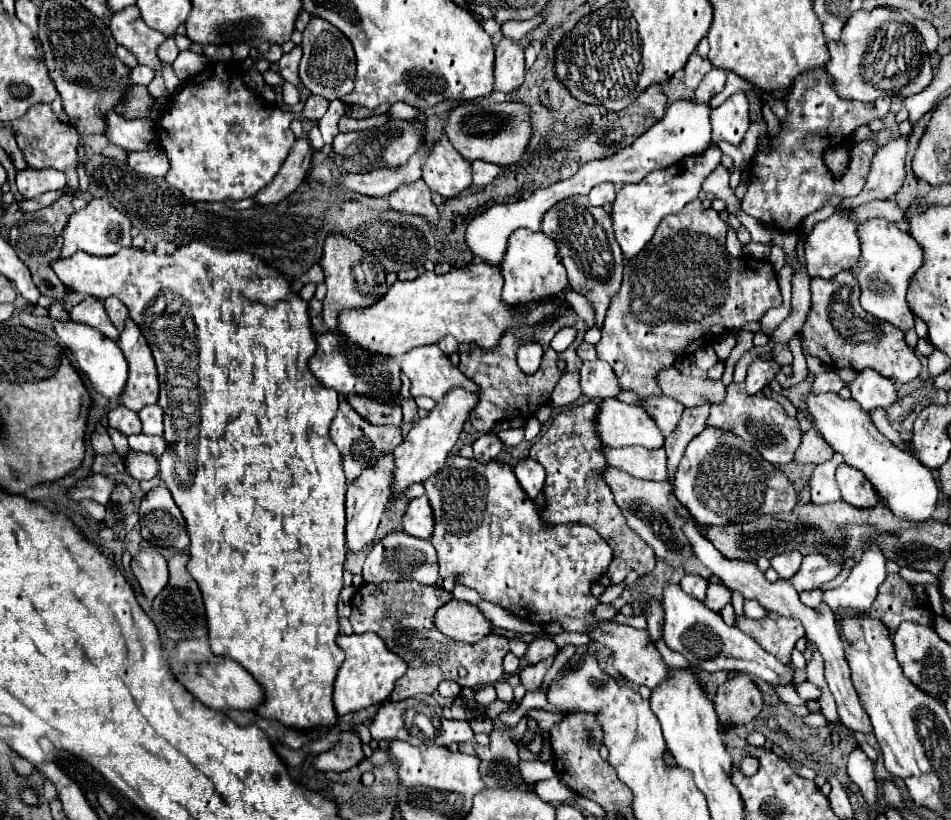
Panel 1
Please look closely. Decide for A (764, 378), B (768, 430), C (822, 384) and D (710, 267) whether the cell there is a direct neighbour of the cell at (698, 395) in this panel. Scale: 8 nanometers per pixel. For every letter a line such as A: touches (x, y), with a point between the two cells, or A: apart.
A: apart
B: touches (723, 398)
C: apart
D: touches (656, 380)

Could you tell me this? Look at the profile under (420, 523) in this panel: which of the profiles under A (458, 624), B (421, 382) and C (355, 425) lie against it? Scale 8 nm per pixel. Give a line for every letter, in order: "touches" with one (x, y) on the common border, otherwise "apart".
A: apart
B: apart
C: apart

